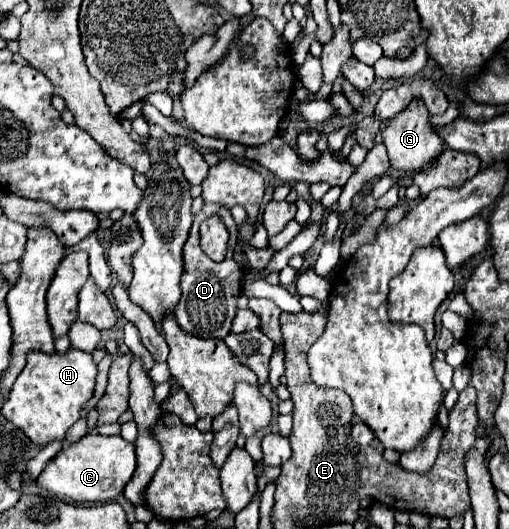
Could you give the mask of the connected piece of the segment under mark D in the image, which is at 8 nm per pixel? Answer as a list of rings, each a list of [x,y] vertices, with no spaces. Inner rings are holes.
[[[203,203],[201,211],[193,219],[193,227],[189,231],[187,245],[183,245],[185,273],[183,273],[183,281],[181,281],[181,299],[179,299],[179,305],[175,307],[175,317],[177,317],[179,327],[185,333],[197,335],[203,339],[225,339],[229,335],[231,321],[237,313],[237,297],[243,291],[243,279],[245,279],[245,269],[233,259],[235,243],[237,243],[237,225],[231,217],[231,211],[223,205]],[[211,215],[219,215],[221,221],[229,229],[229,251],[227,251],[225,261],[221,261],[221,263],[211,261],[199,245],[199,223],[203,219],[209,219]]]

